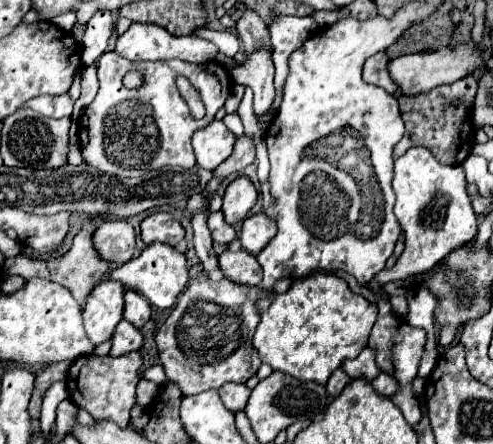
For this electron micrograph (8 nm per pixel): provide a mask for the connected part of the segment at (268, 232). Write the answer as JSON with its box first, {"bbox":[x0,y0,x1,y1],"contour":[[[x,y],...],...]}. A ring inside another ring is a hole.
{"bbox":[238,213,276,255],"contour":[[[258,213],[258,215],[252,215],[252,217],[244,219],[238,241],[240,241],[242,249],[256,255],[262,247],[268,245],[268,241],[274,235],[276,235],[276,223],[270,221],[266,213]]]}

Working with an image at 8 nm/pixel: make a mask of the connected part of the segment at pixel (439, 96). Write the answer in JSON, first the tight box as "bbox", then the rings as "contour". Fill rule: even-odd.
{"bbox":[394,73,476,165],"contour":[[[472,73],[452,85],[442,85],[440,89],[432,89],[428,93],[412,97],[399,95],[397,99],[402,119],[406,123],[406,133],[394,147],[394,159],[404,155],[412,145],[420,145],[432,151],[432,155],[442,165],[462,163],[472,153],[476,139],[474,125],[470,119],[474,95],[476,95],[476,77]]]}

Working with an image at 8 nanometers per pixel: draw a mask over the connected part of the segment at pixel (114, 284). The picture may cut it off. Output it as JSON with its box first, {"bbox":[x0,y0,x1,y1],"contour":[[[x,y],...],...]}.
{"bbox":[82,281,124,345],"contour":[[[102,281],[88,295],[88,303],[82,311],[82,317],[88,339],[94,345],[108,341],[116,325],[122,321],[122,311],[124,311],[122,295],[124,287],[118,281]]]}

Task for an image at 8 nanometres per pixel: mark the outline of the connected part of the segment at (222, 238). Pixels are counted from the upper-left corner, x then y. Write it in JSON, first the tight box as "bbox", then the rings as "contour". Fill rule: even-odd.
{"bbox":[206,207,236,243],"contour":[[[206,207],[206,219],[208,219],[208,227],[210,227],[210,233],[212,233],[212,239],[218,241],[218,243],[230,243],[236,239],[236,231],[232,225],[228,225],[224,221],[224,215],[220,211],[210,211]]]}

